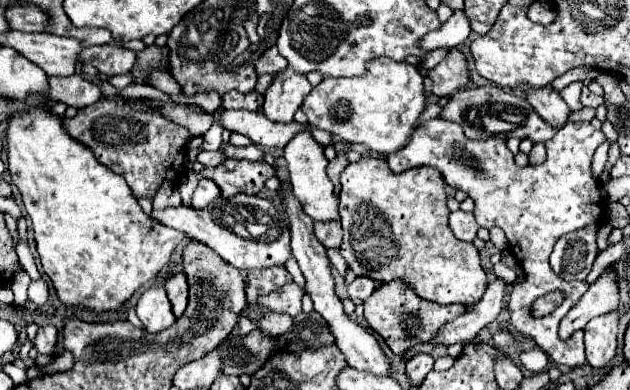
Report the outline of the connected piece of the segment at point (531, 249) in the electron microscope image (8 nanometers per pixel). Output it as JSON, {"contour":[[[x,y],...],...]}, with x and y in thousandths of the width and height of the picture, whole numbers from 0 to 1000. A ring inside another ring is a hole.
{"contour":[[[683,305],[670,315],[660,341],[654,341],[654,362],[648,362],[635,392],[613,403],[616,428],[625,444],[638,444],[663,423],[692,428],[702,444],[708,474],[740,490],[752,510],[749,546],[762,582],[778,587],[787,577],[803,597],[806,644],[822,664],[835,700],[835,721],[816,731],[810,751],[810,828],[822,854],[844,864],[883,936],[898,941],[921,941],[930,931],[927,854],[914,849],[905,869],[889,874],[886,828],[930,751],[933,731],[927,721],[895,721],[892,710],[883,710],[870,679],[870,659],[876,649],[876,628],[895,597],[924,587],[959,556],[962,526],[952,510],[952,469],[937,449],[940,397],[956,367],[959,341],[943,331],[937,315],[902,310],[876,356],[863,367],[867,413],[857,428],[822,428],[816,423],[816,403],[806,387],[800,351],[749,362],[733,341],[727,315]],[[873,746],[895,751],[892,782],[883,787],[873,808],[848,818],[841,808],[844,777]]]}

